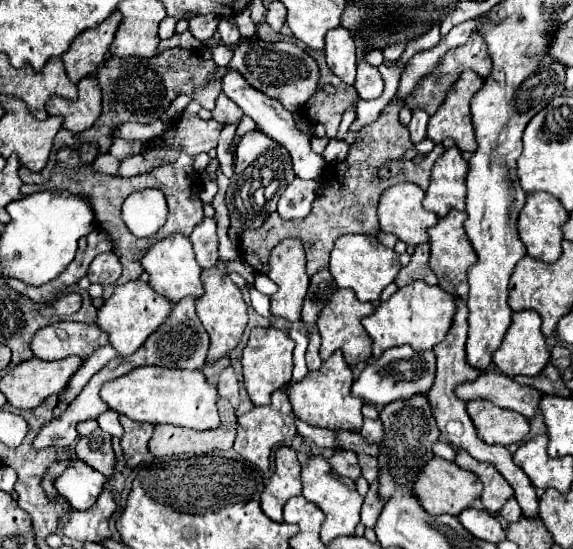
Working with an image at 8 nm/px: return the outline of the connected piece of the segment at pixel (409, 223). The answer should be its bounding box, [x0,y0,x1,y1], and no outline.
[378,182,440,246]

